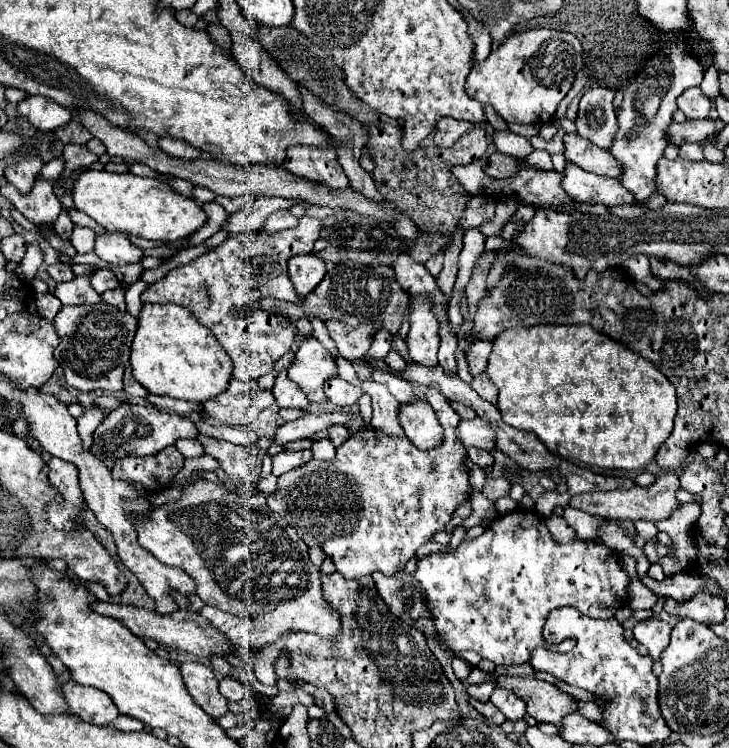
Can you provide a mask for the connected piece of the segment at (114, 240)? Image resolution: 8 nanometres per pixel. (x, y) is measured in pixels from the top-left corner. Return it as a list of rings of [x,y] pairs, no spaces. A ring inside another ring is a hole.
[[[102,234],[102,236],[98,236],[94,252],[100,260],[106,260],[112,264],[138,262],[142,258],[142,250],[138,246],[134,246],[124,234]]]

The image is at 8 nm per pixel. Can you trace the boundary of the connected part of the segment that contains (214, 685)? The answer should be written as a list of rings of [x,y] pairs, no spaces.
[[[182,662],[180,664],[184,684],[194,698],[194,702],[212,718],[220,718],[228,712],[228,700],[218,690],[218,680],[212,668],[200,662]]]

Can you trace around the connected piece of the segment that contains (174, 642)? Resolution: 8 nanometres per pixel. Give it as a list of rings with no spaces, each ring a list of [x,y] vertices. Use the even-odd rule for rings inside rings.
[[[96,600],[92,606],[90,606],[96,614],[102,614],[102,616],[110,616],[118,622],[122,622],[134,636],[138,636],[140,640],[146,640],[146,638],[152,638],[156,640],[158,644],[166,644],[166,646],[172,646],[172,648],[178,648],[178,650],[186,650],[186,652],[192,652],[196,656],[202,656],[202,658],[208,658],[210,654],[230,654],[230,648],[228,648],[228,640],[216,630],[210,626],[208,620],[204,620],[198,612],[188,612],[188,610],[176,610],[174,614],[166,614],[166,616],[160,616],[152,610],[144,610],[144,608],[138,608],[138,606],[124,606],[124,604],[116,604],[116,602],[102,602],[102,600]]]

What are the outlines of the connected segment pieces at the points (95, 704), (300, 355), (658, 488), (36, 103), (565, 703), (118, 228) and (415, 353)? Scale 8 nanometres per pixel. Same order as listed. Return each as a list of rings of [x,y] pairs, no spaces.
[[[68,680],[64,682],[62,692],[72,712],[80,716],[84,722],[90,722],[96,726],[108,726],[118,716],[118,708],[114,706],[112,698],[98,688],[82,686],[82,684],[76,684],[74,680]]]
[[[314,336],[302,338],[288,378],[302,388],[310,402],[324,402],[324,382],[332,376],[336,376],[336,362],[330,352]]]
[[[668,472],[656,478],[656,482],[652,486],[634,486],[630,490],[614,490],[614,492],[586,492],[586,494],[578,494],[570,500],[572,508],[580,508],[584,512],[590,514],[598,514],[604,516],[608,520],[650,520],[650,522],[660,522],[672,516],[672,512],[676,508],[680,508],[682,504],[676,498],[676,492],[682,490],[680,482],[678,482],[678,474],[676,472]]]
[[[26,96],[22,102],[18,102],[16,114],[28,120],[40,132],[52,132],[60,126],[66,126],[72,120],[70,110],[58,106],[50,98],[38,98],[38,96]]]
[[[498,676],[494,679],[496,686],[502,686],[516,696],[524,698],[528,704],[528,714],[536,722],[550,722],[562,732],[564,714],[578,710],[578,700],[550,682],[530,678],[530,676]]]
[[[82,170],[72,186],[74,206],[86,212],[108,232],[126,232],[148,240],[176,242],[196,232],[204,220],[204,210],[192,200],[174,192],[156,178],[142,178],[130,172],[116,174],[106,170]]]
[[[426,296],[410,298],[410,332],[408,332],[408,354],[414,362],[424,366],[438,364],[438,322],[430,312],[430,300]]]

